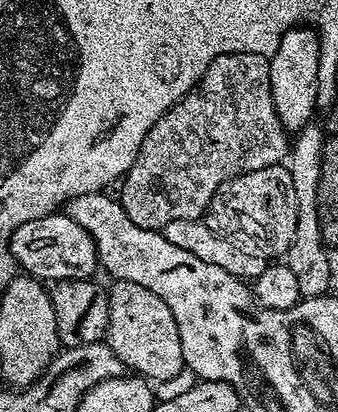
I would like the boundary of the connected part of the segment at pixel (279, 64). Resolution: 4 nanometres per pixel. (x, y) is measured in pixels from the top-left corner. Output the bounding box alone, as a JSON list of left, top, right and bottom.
[269,26,319,134]

